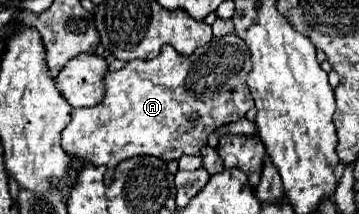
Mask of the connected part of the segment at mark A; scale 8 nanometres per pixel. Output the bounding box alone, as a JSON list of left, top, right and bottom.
[62,33,254,175]

